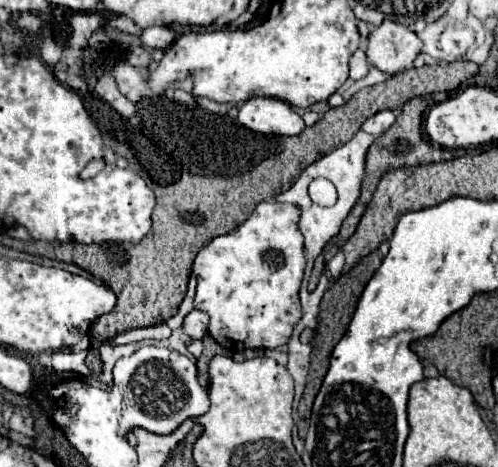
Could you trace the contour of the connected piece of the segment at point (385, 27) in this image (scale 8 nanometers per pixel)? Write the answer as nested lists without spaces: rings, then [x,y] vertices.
[[[384,20],[368,36],[368,62],[382,72],[396,74],[412,68],[414,58],[422,50],[418,34],[408,30],[404,24]]]

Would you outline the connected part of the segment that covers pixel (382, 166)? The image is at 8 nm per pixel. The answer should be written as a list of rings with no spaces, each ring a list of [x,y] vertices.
[[[412,98],[410,102],[404,104],[400,116],[396,118],[396,122],[368,148],[366,152],[366,170],[364,170],[364,178],[362,178],[362,194],[358,198],[358,204],[356,208],[350,210],[346,222],[342,224],[342,230],[338,234],[340,240],[346,240],[354,234],[358,222],[360,222],[360,216],[362,212],[366,210],[370,198],[372,198],[372,192],[376,190],[382,174],[390,168],[400,168],[400,166],[418,166],[418,164],[430,164],[430,162],[440,162],[440,160],[450,160],[454,158],[454,150],[446,150],[446,148],[440,148],[440,146],[434,146],[430,142],[426,142],[420,134],[420,124],[422,124],[422,114],[424,110],[428,108],[428,98]]]

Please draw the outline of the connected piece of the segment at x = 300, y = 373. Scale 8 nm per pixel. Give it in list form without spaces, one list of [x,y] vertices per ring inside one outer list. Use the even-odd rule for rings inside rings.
[[[298,324],[294,334],[292,334],[292,340],[288,342],[288,370],[296,382],[296,396],[294,396],[294,404],[298,404],[300,396],[302,396],[302,390],[304,390],[304,384],[306,384],[306,376],[308,376],[308,366],[310,366],[310,354],[312,352],[312,346],[309,343],[302,343],[300,332],[304,330],[304,324]]]

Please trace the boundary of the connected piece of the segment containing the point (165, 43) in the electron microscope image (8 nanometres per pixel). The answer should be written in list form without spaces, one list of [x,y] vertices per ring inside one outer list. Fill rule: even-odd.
[[[152,26],[152,28],[146,28],[142,30],[140,34],[140,42],[146,46],[146,48],[168,48],[172,42],[176,40],[176,34],[168,28],[162,28],[162,26]]]

